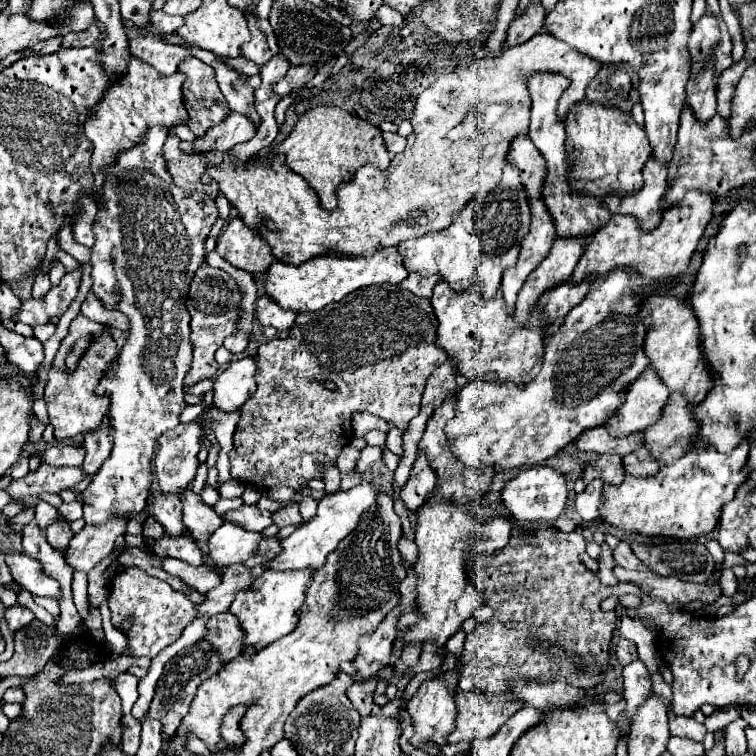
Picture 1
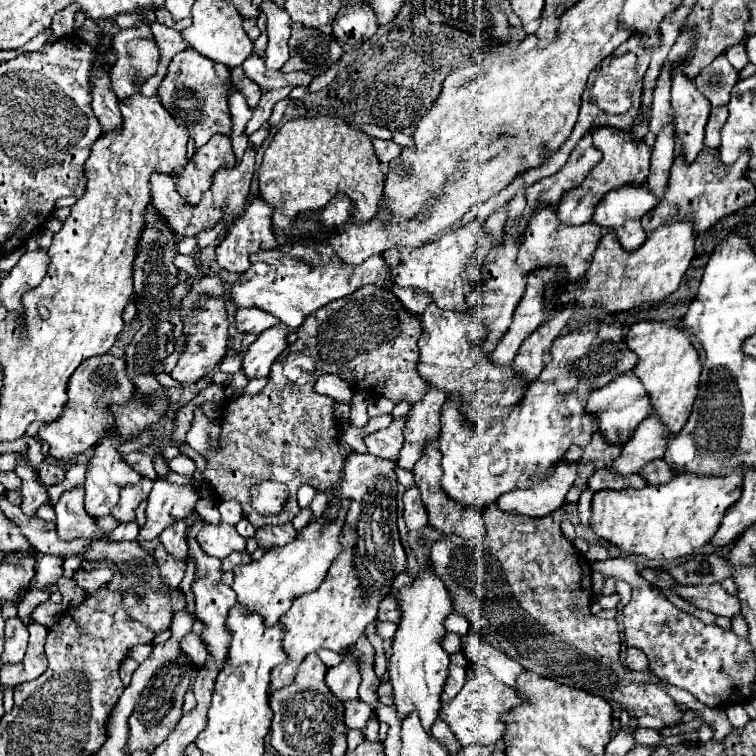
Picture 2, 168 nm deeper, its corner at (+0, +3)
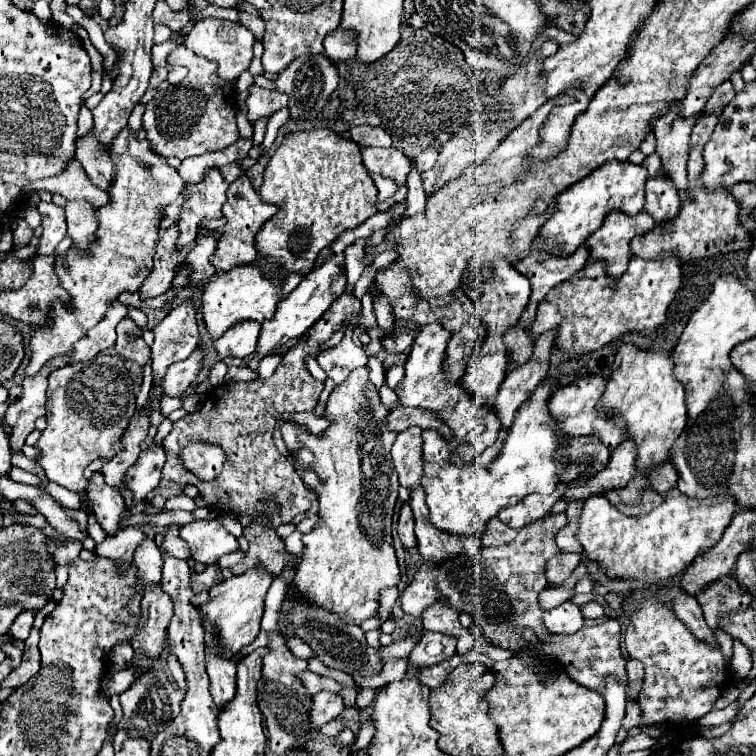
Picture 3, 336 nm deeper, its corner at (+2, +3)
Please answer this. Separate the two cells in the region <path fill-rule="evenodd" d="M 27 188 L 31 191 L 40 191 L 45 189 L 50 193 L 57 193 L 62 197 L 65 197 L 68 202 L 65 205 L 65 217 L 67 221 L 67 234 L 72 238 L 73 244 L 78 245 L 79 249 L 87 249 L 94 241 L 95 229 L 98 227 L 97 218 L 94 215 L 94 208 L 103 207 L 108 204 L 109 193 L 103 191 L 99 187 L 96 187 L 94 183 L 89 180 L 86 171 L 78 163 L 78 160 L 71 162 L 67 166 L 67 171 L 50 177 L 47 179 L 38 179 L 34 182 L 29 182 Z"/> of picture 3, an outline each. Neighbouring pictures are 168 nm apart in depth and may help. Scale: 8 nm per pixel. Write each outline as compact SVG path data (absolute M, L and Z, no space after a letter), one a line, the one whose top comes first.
M78 160L71 162L67 166L67 171L54 177L29 182L27 188L31 191L45 189L52 194L57 193L65 197L68 201L90 203L92 208L103 207L109 201L109 193L96 187L89 180L86 171L78 163Z
M68 201L65 205L67 234L79 249L87 249L94 241L95 229L98 227L94 208L90 203Z

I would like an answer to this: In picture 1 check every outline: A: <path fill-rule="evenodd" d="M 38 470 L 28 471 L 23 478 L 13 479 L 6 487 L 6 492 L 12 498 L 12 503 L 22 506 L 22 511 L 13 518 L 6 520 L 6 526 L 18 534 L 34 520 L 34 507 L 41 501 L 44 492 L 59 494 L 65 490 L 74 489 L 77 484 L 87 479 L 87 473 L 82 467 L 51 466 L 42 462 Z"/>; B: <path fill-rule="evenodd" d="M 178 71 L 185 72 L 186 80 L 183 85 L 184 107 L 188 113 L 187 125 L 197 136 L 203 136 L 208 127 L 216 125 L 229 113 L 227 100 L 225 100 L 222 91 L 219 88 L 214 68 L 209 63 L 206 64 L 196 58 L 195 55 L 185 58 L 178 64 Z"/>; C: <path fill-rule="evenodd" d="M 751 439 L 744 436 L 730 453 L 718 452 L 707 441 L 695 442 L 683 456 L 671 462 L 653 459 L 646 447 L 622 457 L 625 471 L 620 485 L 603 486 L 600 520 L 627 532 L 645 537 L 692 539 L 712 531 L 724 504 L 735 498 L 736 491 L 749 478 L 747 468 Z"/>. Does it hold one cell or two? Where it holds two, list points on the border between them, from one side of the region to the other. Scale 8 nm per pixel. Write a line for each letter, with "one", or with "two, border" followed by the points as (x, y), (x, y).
A: one
B: one
C: two, border (660, 462), (659, 467), (646, 476), (630, 472), (625, 473)

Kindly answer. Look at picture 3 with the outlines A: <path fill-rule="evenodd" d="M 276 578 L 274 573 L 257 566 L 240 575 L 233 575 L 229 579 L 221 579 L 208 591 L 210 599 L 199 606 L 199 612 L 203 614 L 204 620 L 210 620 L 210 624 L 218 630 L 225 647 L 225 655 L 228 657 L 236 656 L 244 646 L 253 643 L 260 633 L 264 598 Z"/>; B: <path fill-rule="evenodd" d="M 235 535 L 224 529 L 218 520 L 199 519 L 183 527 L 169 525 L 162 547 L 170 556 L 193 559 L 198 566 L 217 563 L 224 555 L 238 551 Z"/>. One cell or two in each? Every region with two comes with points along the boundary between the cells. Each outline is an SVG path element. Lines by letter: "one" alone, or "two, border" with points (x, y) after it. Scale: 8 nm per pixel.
A: one
B: two, border (180, 527), (178, 530), (179, 536), (188, 546), (191, 555)

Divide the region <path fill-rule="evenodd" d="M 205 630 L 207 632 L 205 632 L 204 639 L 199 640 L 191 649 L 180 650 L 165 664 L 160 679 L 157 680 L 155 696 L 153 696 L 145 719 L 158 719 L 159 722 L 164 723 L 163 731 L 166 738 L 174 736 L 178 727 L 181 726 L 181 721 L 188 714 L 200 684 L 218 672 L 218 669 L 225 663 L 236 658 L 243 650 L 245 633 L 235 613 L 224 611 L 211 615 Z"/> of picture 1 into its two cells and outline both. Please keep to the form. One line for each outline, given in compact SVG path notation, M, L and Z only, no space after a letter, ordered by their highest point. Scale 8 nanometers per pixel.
M224 611L211 615L206 623L204 639L218 649L225 663L236 658L243 650L244 630L235 613Z
M206 639L199 640L191 649L183 648L183 650L180 650L176 656L165 664L160 679L157 680L155 696L153 696L145 719L158 719L159 722L164 723L165 737L174 736L178 727L181 726L182 719L188 714L200 684L204 680L208 680L212 674L218 672L218 669L224 665L225 662L223 657L220 657L218 649L214 648Z

